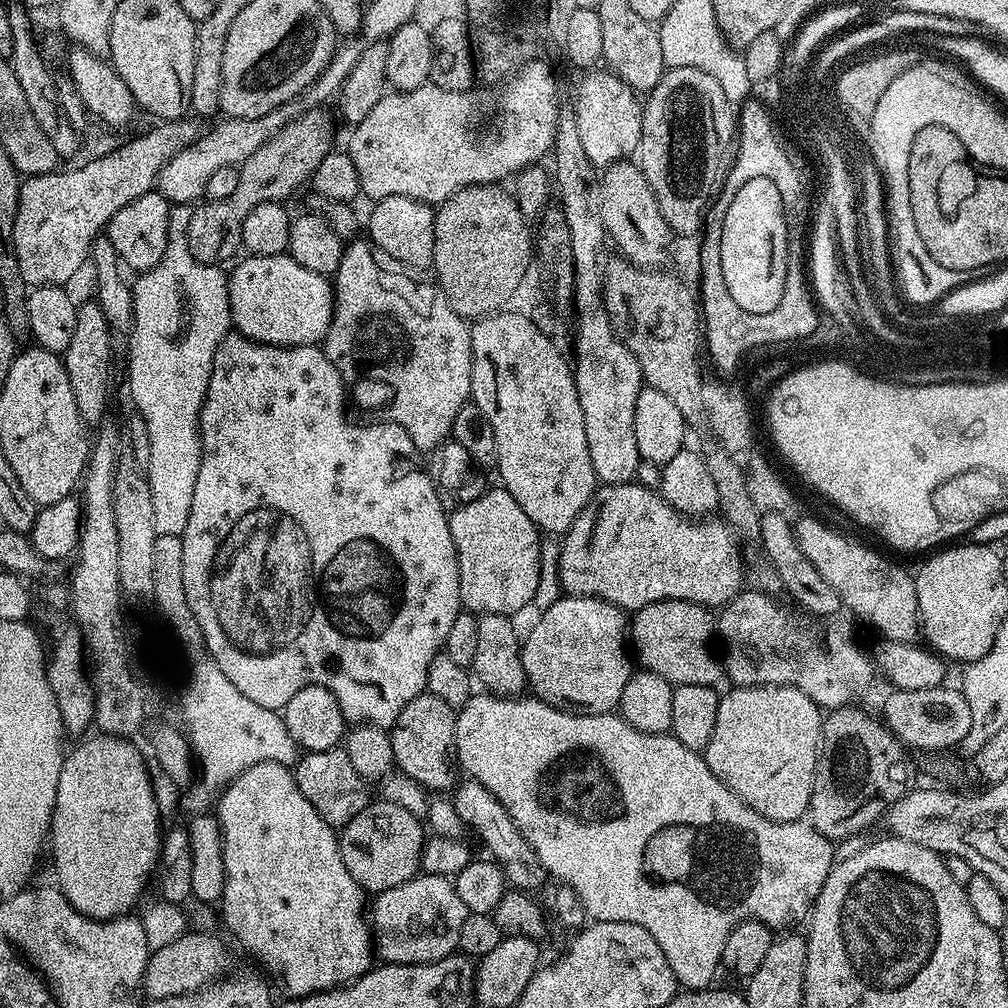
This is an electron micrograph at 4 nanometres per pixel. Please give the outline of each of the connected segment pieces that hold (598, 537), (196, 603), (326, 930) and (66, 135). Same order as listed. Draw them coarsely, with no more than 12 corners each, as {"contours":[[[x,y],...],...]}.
{"contours":[[[597,487],[563,533],[565,593],[723,606],[746,580],[723,519]],[[230,334],[182,586],[250,702],[391,729],[462,611],[410,434]],[[293,769],[214,805],[222,924],[284,994],[373,967],[366,893]],[[7,5],[10,63],[30,114],[62,158],[81,133],[58,102],[56,76],[32,33],[29,9]]]}

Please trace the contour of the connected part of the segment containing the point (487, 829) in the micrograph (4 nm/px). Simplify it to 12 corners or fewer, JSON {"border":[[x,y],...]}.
{"border":[[464,778],[450,798],[513,889],[546,873],[504,804]]}

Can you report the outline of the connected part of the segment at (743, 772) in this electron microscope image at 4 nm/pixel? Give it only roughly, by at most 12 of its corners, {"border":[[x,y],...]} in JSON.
{"border":[[795,684],[732,686],[706,766],[778,822],[812,797],[822,710]]}

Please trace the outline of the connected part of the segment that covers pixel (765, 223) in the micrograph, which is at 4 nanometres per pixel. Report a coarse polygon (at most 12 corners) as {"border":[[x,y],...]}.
{"border":[[770,177],[730,202],[722,274],[750,314],[782,302],[787,218]]}

